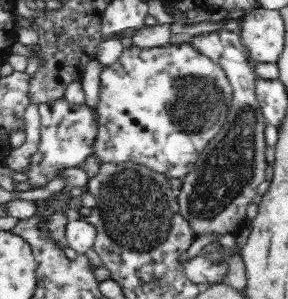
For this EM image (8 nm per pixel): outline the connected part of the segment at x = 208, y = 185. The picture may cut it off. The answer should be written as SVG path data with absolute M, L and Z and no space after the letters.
M219 29L208 34L196 34L196 36L183 35L184 42L192 45L202 54L209 56L214 62L222 67L233 88L233 97L227 118L218 134L207 144L207 147L200 153L196 161L196 168L189 172L181 181L180 192L176 196L178 203L178 215L188 223L192 231L193 240L207 236L236 236L244 226L249 226L247 222L248 207L254 203L254 198L258 196L258 186L266 182L266 170L271 167L266 160L266 128L268 122L264 117L260 101L256 94L256 81L258 80L252 60L249 58L246 47L241 40L241 36L232 30Z

